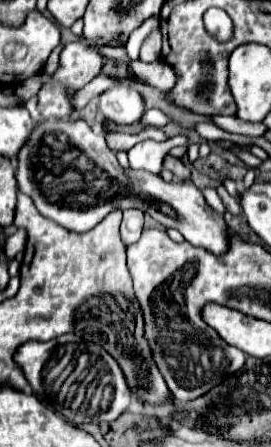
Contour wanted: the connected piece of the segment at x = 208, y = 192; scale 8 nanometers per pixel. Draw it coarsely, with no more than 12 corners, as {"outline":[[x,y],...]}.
{"outline":[[203,188],[207,206],[215,212],[225,212],[221,198],[213,188]]}

